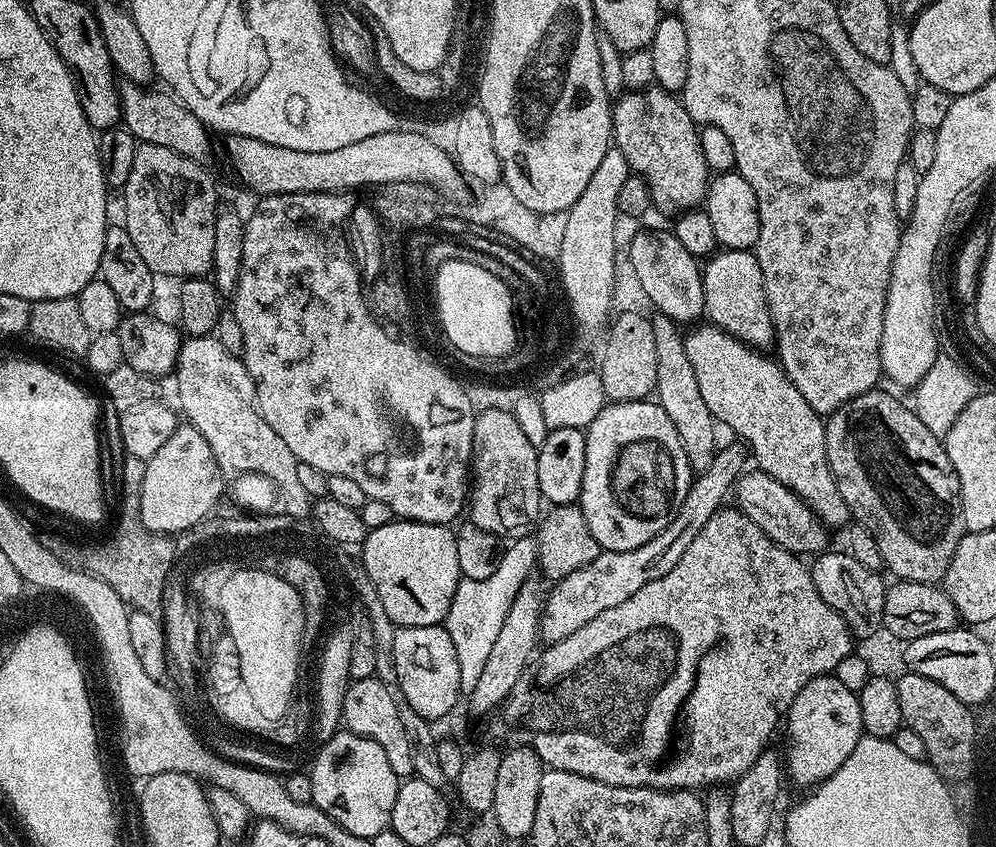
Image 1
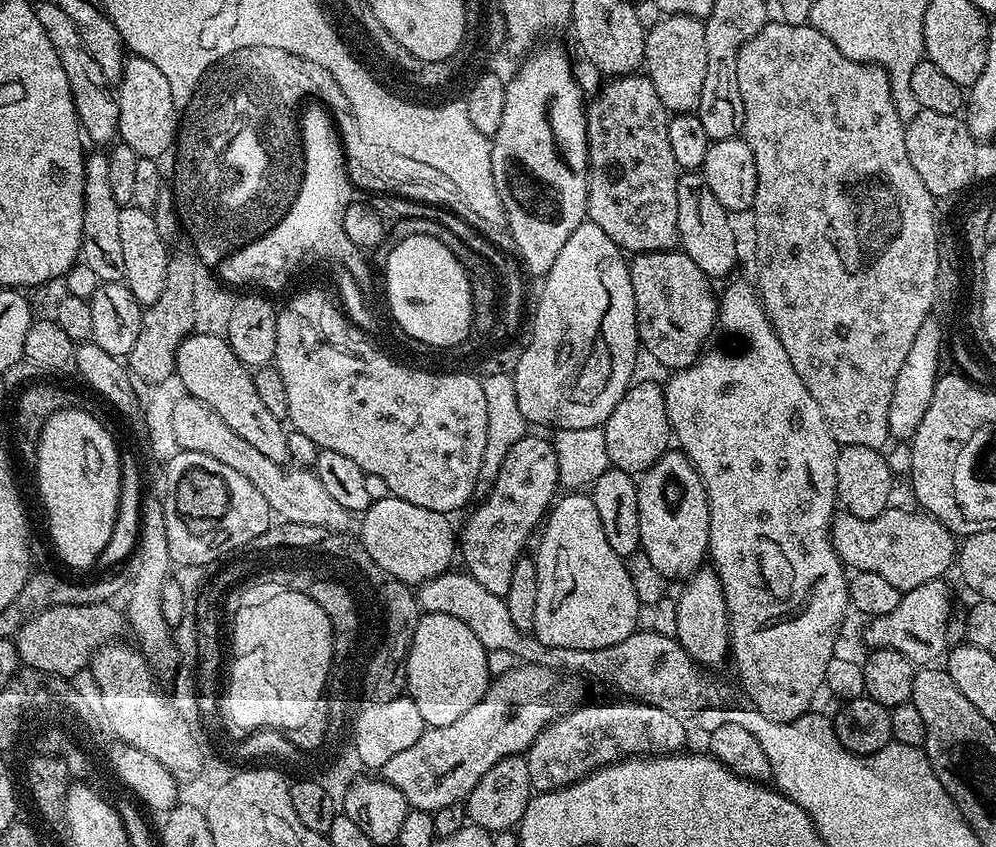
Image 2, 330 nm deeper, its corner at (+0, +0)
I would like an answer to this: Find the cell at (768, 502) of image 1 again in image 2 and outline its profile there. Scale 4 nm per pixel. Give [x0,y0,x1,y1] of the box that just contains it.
[832,506,958,594]

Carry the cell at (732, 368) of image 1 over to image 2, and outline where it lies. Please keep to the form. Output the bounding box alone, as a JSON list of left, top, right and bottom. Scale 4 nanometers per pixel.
[628,250,718,370]

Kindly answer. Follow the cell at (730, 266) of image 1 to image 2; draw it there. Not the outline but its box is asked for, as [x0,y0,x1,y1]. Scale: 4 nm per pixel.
[677,170,740,278]

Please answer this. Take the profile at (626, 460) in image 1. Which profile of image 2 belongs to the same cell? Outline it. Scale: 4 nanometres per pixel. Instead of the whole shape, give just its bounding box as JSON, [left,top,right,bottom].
[638,450,710,582]

